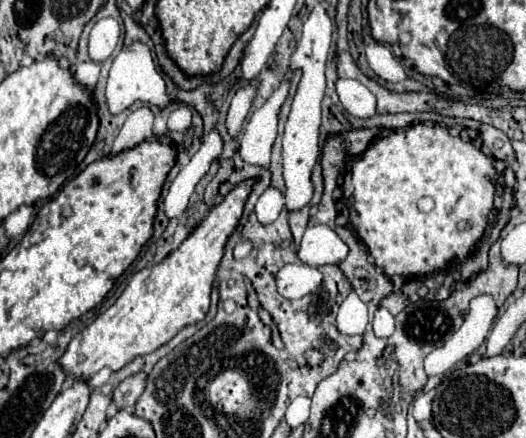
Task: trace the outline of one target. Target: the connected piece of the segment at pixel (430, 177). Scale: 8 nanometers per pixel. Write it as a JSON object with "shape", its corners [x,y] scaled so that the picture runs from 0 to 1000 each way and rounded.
{"shape":[[[795,281],[768,299],[749,299],[734,317],[707,322],[707,331],[684,358],[669,358],[669,368],[673,372],[650,422],[654,459],[665,482],[665,509],[696,555],[715,610],[726,610],[741,632],[810,632],[894,587],[928,518],[932,486],[939,482],[943,386],[935,358],[905,340],[897,326],[859,313],[848,290]]]}

